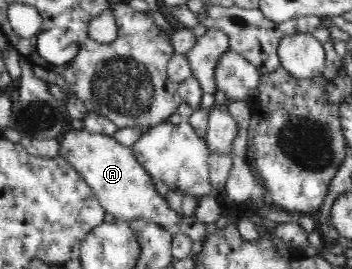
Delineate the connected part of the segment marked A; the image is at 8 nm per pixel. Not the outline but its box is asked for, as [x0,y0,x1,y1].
[59,127,207,242]

